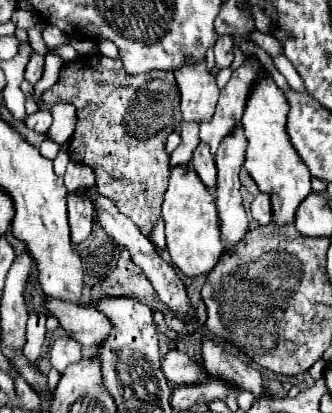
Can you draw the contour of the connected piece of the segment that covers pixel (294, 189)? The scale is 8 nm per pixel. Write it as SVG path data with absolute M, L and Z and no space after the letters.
M243 53L245 63L255 63L259 75L253 83L253 89L247 97L245 113L243 113L243 129L249 139L247 157L245 157L245 169L253 177L253 181L259 185L261 193L271 195L273 205L273 221L275 223L291 223L295 217L295 211L299 203L311 193L311 173L307 171L307 165L299 159L299 153L295 147L291 147L289 135L287 135L287 111L289 103L285 93L277 87L271 73L261 65L261 61L253 53Z

